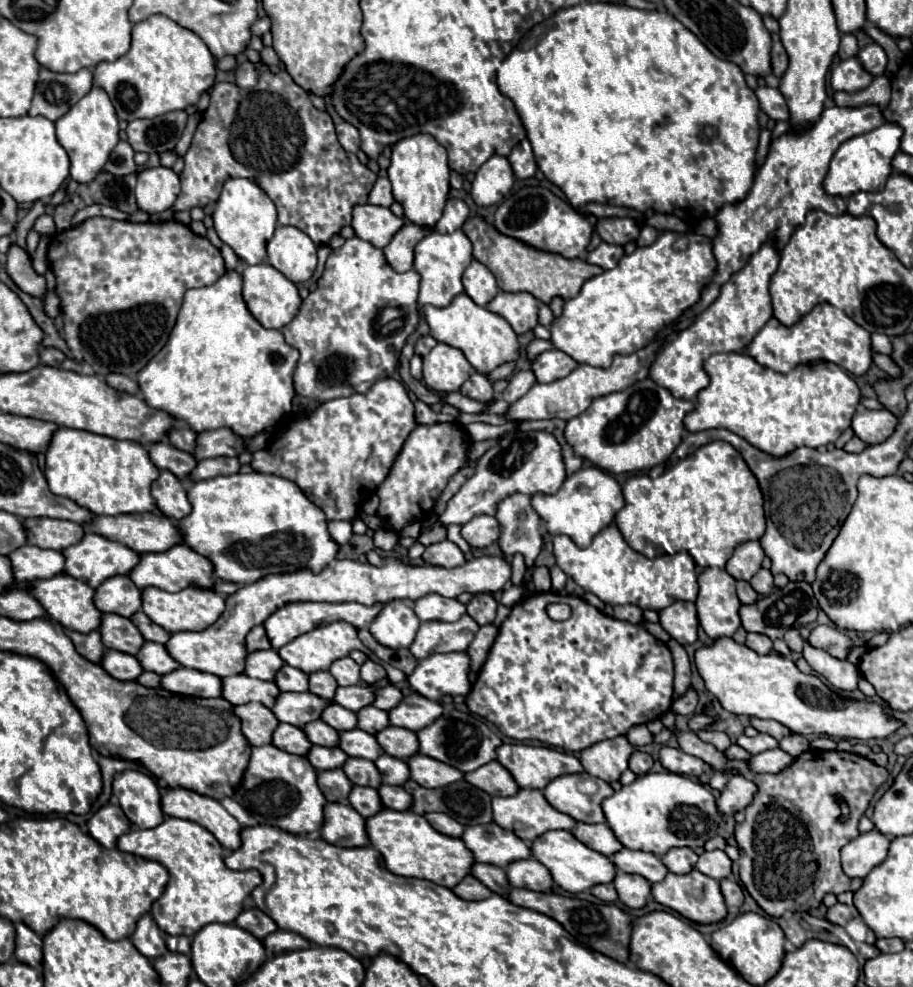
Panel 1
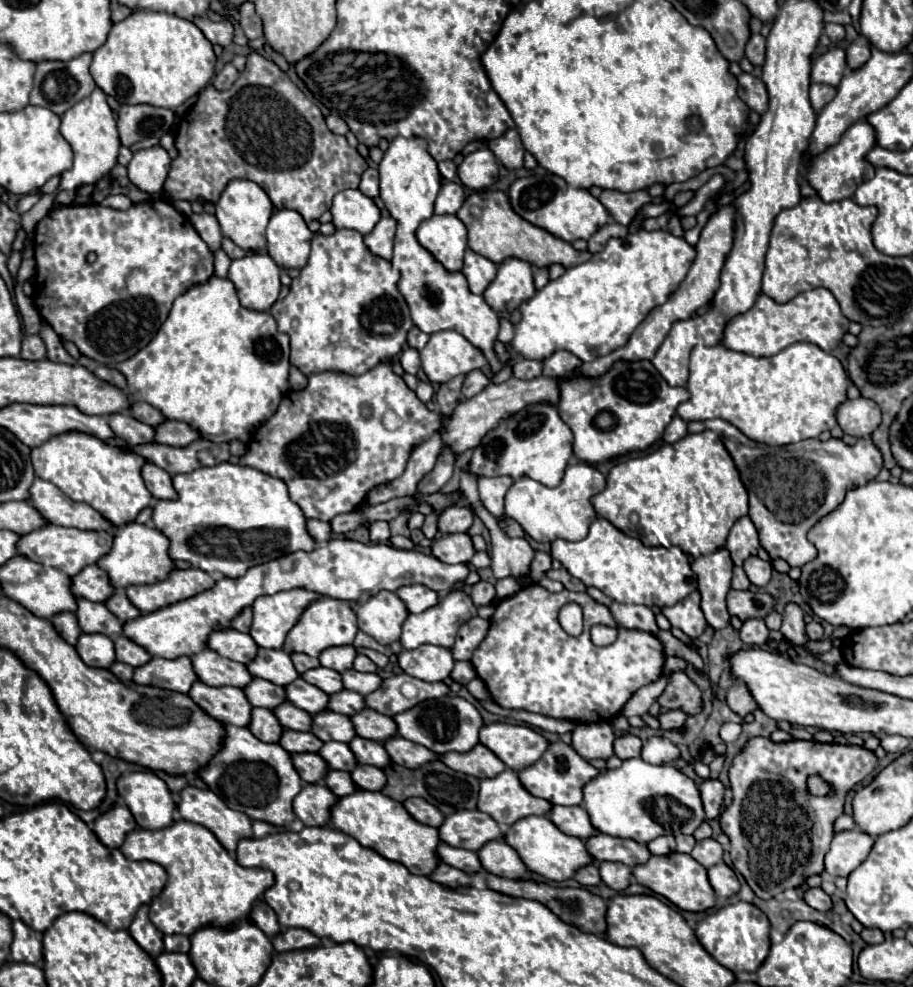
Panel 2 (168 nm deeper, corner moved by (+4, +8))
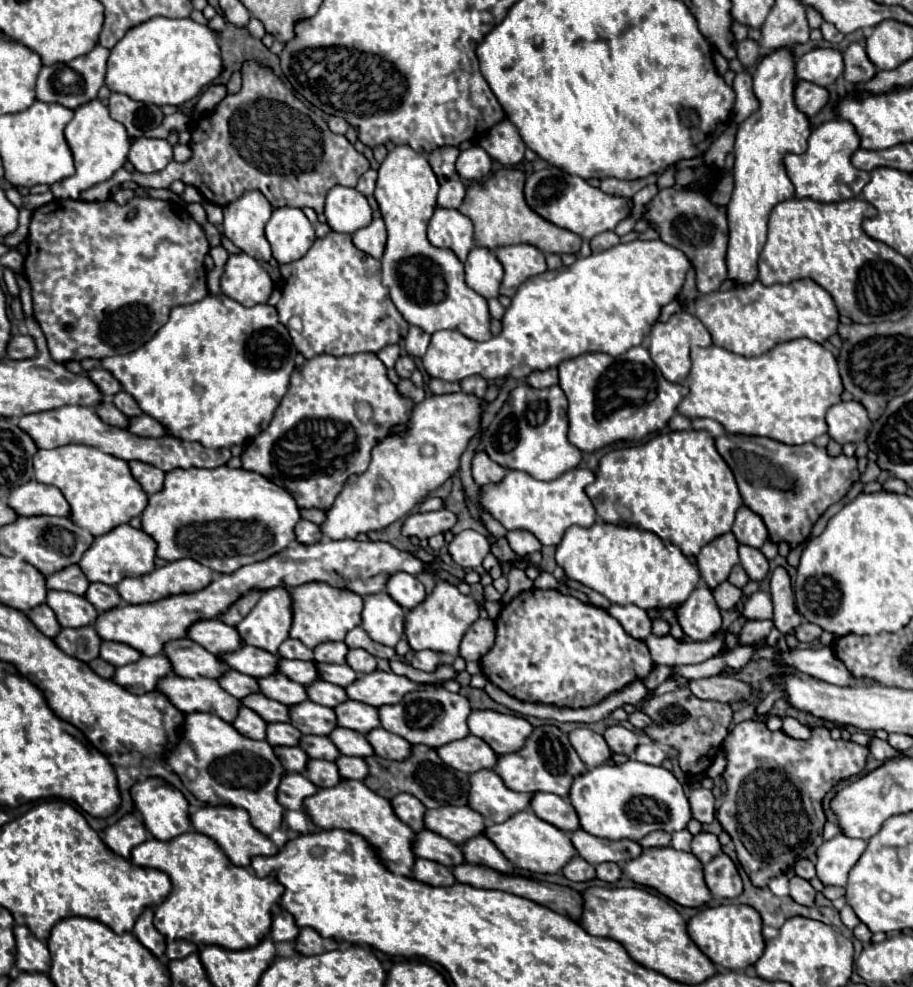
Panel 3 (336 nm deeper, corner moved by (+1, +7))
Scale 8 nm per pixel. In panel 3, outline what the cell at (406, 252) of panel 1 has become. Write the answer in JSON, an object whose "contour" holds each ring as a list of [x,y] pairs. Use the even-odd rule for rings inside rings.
{"contour":[[[374,218],[368,226],[356,230],[352,234],[352,242],[364,254],[380,258],[380,254],[384,254],[384,242],[386,242],[386,230],[382,218]]]}

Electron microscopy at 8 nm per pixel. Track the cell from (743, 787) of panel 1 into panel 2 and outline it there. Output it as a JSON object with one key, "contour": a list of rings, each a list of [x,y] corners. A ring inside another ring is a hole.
{"contour":[[[707,779],[699,785],[701,789],[701,799],[705,805],[705,815],[707,819],[715,819],[721,815],[723,807],[723,795],[725,795],[725,785],[719,779]]]}

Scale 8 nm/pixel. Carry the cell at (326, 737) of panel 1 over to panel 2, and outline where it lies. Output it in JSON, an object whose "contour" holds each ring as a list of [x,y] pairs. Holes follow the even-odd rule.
{"contour":[[[285,703],[285,705],[279,705],[275,709],[275,715],[277,719],[281,721],[281,725],[285,729],[293,729],[293,731],[311,731],[311,723],[313,723],[313,717],[309,713],[305,713],[303,709],[295,707],[293,703]]]}

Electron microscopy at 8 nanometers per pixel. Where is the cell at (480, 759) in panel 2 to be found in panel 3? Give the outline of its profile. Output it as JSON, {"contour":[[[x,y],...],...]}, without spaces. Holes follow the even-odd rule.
{"contour":[[[472,734],[462,740],[448,742],[436,748],[436,752],[444,764],[466,774],[472,774],[482,768],[492,768],[496,764],[496,752],[482,738],[476,738]]]}

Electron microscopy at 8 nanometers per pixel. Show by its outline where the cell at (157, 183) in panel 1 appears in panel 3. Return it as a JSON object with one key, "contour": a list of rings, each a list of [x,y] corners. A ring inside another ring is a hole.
{"contour":[[[136,138],[130,146],[128,160],[138,172],[152,174],[156,170],[162,170],[172,160],[172,146],[168,140]]]}

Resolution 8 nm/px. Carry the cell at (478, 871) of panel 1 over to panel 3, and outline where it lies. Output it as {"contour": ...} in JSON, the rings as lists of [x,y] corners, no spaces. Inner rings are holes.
{"contour":[[[420,830],[416,832],[414,840],[412,840],[412,852],[418,858],[428,858],[432,862],[440,862],[448,868],[458,866],[464,862],[462,850],[460,846],[456,846],[454,842],[448,842],[446,838],[430,832],[430,830]]]}

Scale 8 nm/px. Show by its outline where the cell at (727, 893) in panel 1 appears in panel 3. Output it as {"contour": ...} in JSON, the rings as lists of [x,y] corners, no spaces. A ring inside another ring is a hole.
{"contour":[[[724,852],[704,866],[704,882],[714,898],[738,898],[742,894],[742,878],[738,868]]]}

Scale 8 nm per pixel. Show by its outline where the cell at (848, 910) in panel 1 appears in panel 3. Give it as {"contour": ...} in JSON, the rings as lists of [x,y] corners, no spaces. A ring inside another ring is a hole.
{"contour":[[[790,876],[790,878],[788,878],[788,886],[790,886],[790,896],[792,896],[798,904],[804,904],[804,906],[812,906],[812,904],[814,904],[816,890],[810,886],[808,880],[804,880],[804,878],[800,878],[800,876]]]}

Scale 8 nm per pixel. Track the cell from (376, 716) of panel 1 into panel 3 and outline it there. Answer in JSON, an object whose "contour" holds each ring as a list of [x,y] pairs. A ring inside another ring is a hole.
{"contour":[[[316,680],[316,682],[312,682],[310,686],[304,686],[304,688],[306,688],[306,694],[308,694],[308,700],[322,704],[322,706],[328,706],[328,708],[334,708],[340,702],[348,700],[342,686],[336,686],[336,684],[324,682],[324,680]]]}

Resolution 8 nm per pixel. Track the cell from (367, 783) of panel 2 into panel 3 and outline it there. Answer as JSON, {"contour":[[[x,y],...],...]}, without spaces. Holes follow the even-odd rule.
{"contour":[[[338,756],[334,764],[338,766],[338,772],[342,774],[342,778],[362,780],[364,774],[368,774],[368,766],[364,766],[364,760],[356,756]]]}

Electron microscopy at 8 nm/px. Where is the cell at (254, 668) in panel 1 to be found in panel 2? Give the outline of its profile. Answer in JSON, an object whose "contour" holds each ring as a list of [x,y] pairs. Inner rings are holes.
{"contour":[[[235,629],[213,631],[207,641],[207,647],[219,655],[223,655],[231,661],[243,663],[243,665],[249,665],[257,657],[257,649],[259,649],[259,645],[253,641],[251,635],[239,633]]]}

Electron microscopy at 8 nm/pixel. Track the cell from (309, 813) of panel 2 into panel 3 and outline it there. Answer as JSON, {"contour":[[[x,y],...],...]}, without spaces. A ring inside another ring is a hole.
{"contour":[[[284,772],[276,790],[276,798],[286,810],[302,810],[302,800],[306,796],[312,796],[316,790],[318,788],[312,782],[308,782],[304,774]]]}

